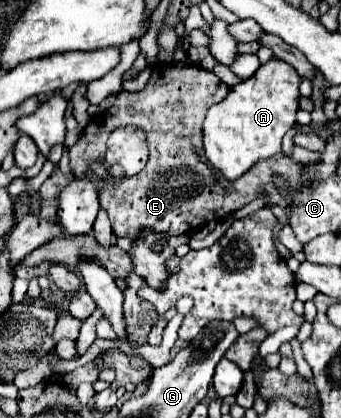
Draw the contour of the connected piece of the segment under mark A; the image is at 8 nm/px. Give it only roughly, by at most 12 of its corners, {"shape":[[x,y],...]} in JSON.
{"shape":[[272,59],[204,119],[210,165],[234,181],[296,123],[300,75]]}

